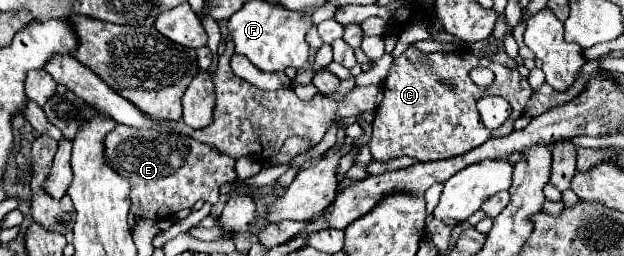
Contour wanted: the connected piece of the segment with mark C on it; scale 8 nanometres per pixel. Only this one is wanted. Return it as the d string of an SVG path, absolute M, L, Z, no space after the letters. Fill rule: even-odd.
M409 47L395 57L389 77L383 81L383 101L377 107L373 137L369 141L371 155L375 161L389 161L403 155L417 161L439 161L463 155L483 145L487 139L509 135L531 93L533 89L529 81L515 69L507 69L495 61L477 57L467 49L425 55L419 49ZM477 65L493 69L495 81L489 87L479 87L471 81L469 71ZM485 95L499 95L511 103L511 119L497 129L487 129L479 117L477 101Z

